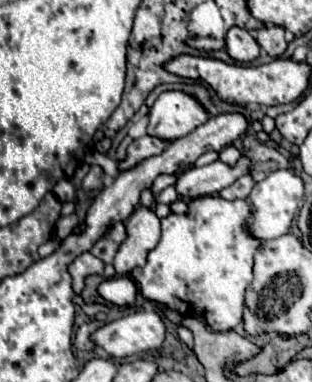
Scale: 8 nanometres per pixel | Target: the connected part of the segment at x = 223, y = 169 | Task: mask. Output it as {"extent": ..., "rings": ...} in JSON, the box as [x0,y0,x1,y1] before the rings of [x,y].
{"extent":[175,157,249,199],"rings":[[[241,157],[235,167],[229,167],[221,161],[215,161],[205,167],[189,167],[179,175],[175,189],[181,199],[197,199],[207,195],[217,195],[223,187],[229,187],[237,177],[249,171],[249,159]]]}

